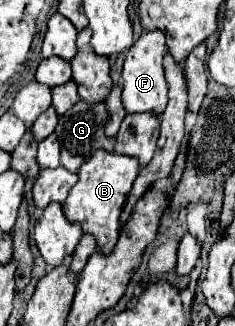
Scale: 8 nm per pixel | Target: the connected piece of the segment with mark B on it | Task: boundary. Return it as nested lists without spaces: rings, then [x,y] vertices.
[[[97,150],[81,168],[79,168],[79,182],[73,186],[73,192],[69,192],[69,198],[63,204],[65,216],[71,222],[81,222],[83,234],[81,242],[77,244],[75,252],[73,252],[73,262],[71,262],[71,270],[73,272],[81,272],[87,264],[87,258],[99,248],[103,254],[109,254],[113,250],[113,246],[119,240],[119,218],[125,206],[125,200],[131,192],[131,186],[139,174],[141,166],[139,160],[133,156],[123,156],[123,154],[115,154],[115,152],[107,152],[107,150]]]

